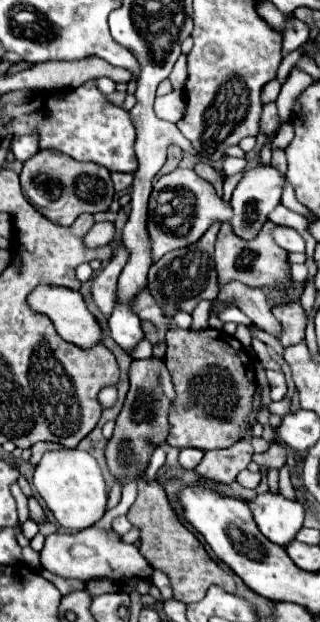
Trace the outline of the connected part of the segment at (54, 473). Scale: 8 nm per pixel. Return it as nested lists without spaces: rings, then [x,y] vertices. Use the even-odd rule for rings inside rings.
[[[65,448],[45,452],[41,464],[37,464],[33,474],[33,488],[45,500],[55,520],[65,528],[73,530],[89,528],[105,514],[105,504],[107,504],[105,482],[97,460],[89,452],[65,450]]]

